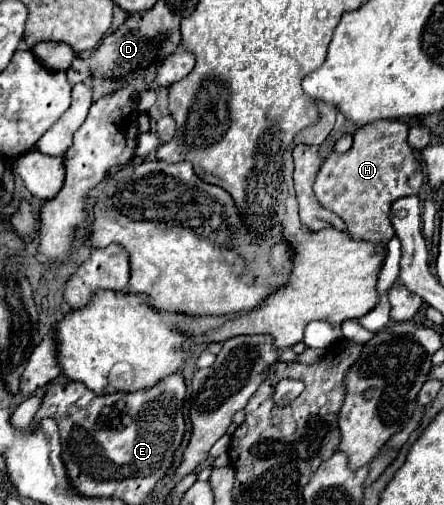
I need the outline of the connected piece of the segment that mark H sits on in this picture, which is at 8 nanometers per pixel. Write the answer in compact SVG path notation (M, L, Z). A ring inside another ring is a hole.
M381 119L355 131L353 147L347 153L331 153L321 165L315 179L315 195L321 203L337 213L355 241L387 243L395 231L389 221L391 203L403 195L418 195L423 184L421 161L407 145L407 123Z

